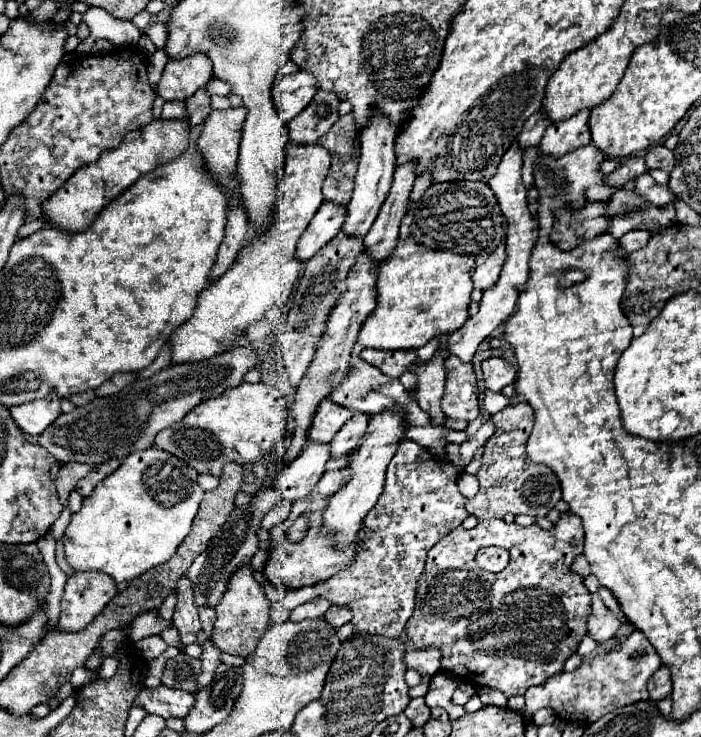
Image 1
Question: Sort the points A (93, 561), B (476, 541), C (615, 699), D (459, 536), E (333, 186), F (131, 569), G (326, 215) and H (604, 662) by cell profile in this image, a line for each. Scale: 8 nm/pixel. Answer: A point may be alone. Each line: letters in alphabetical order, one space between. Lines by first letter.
A F
B D
C H
E
G

